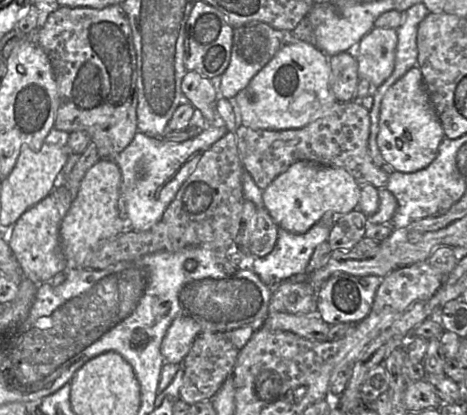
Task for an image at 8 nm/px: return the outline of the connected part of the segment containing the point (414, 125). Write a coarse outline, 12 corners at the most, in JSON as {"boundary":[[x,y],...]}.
{"boundary":[[415,66],[382,100],[378,147],[397,171],[434,161],[444,129]]}

